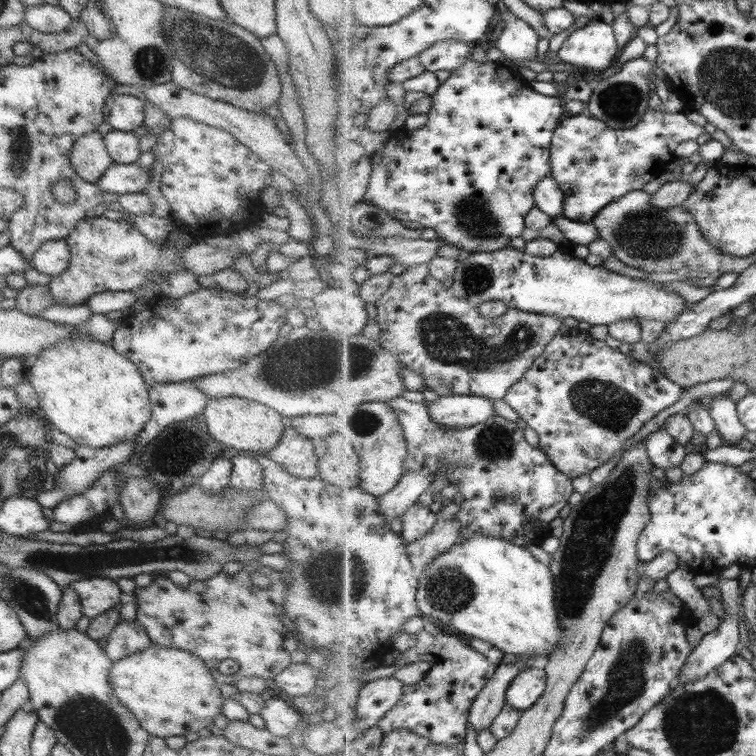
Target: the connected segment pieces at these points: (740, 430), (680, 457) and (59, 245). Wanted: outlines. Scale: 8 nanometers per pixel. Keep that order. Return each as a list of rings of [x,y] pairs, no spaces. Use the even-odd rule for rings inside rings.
[[[720,395],[714,399],[711,411],[718,424],[718,431],[730,444],[738,446],[739,440],[750,431],[740,418],[738,403],[728,395]]]
[[[667,428],[651,433],[648,439],[648,452],[655,466],[663,470],[682,466],[689,450],[690,446],[683,445],[676,440]]]
[[[64,239],[44,242],[34,252],[31,259],[32,267],[51,278],[68,269],[71,253]]]

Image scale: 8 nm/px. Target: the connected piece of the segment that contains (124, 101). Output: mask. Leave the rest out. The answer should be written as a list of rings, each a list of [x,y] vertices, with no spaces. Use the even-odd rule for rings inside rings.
[[[133,95],[115,96],[114,106],[108,114],[108,124],[116,130],[133,132],[138,126],[144,125],[144,104],[144,101]]]

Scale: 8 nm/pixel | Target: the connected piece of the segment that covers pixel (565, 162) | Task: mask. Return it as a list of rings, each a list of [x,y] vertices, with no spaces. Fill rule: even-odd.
[[[650,109],[636,127],[618,130],[592,114],[582,113],[561,122],[553,140],[553,176],[566,193],[564,216],[576,222],[593,222],[601,210],[628,193],[644,190],[656,176],[677,160],[678,147],[711,131],[688,118],[688,111],[670,113]]]

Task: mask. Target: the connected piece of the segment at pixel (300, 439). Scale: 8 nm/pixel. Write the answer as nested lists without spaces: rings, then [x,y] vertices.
[[[286,427],[282,439],[268,454],[286,472],[298,478],[319,476],[318,458],[312,439],[298,434],[294,427]]]

